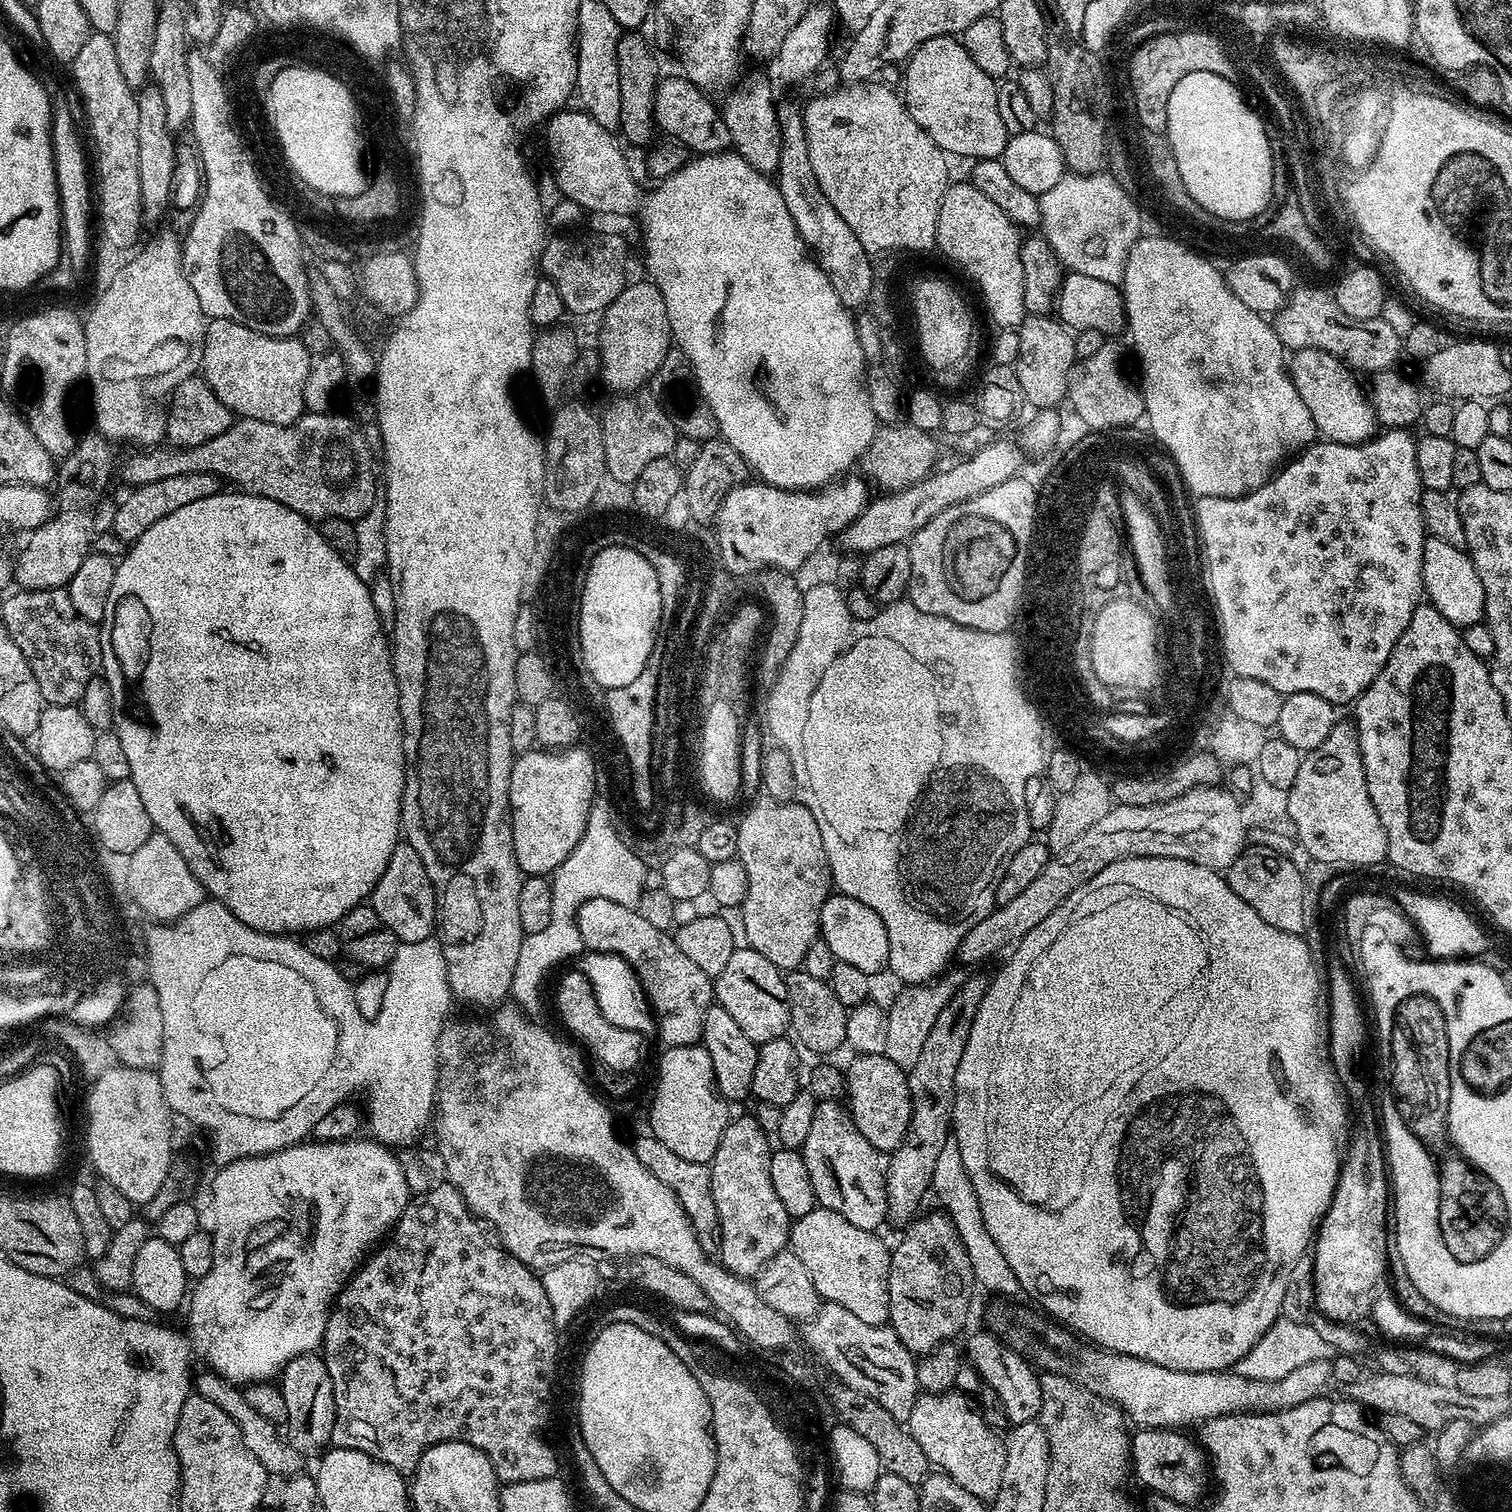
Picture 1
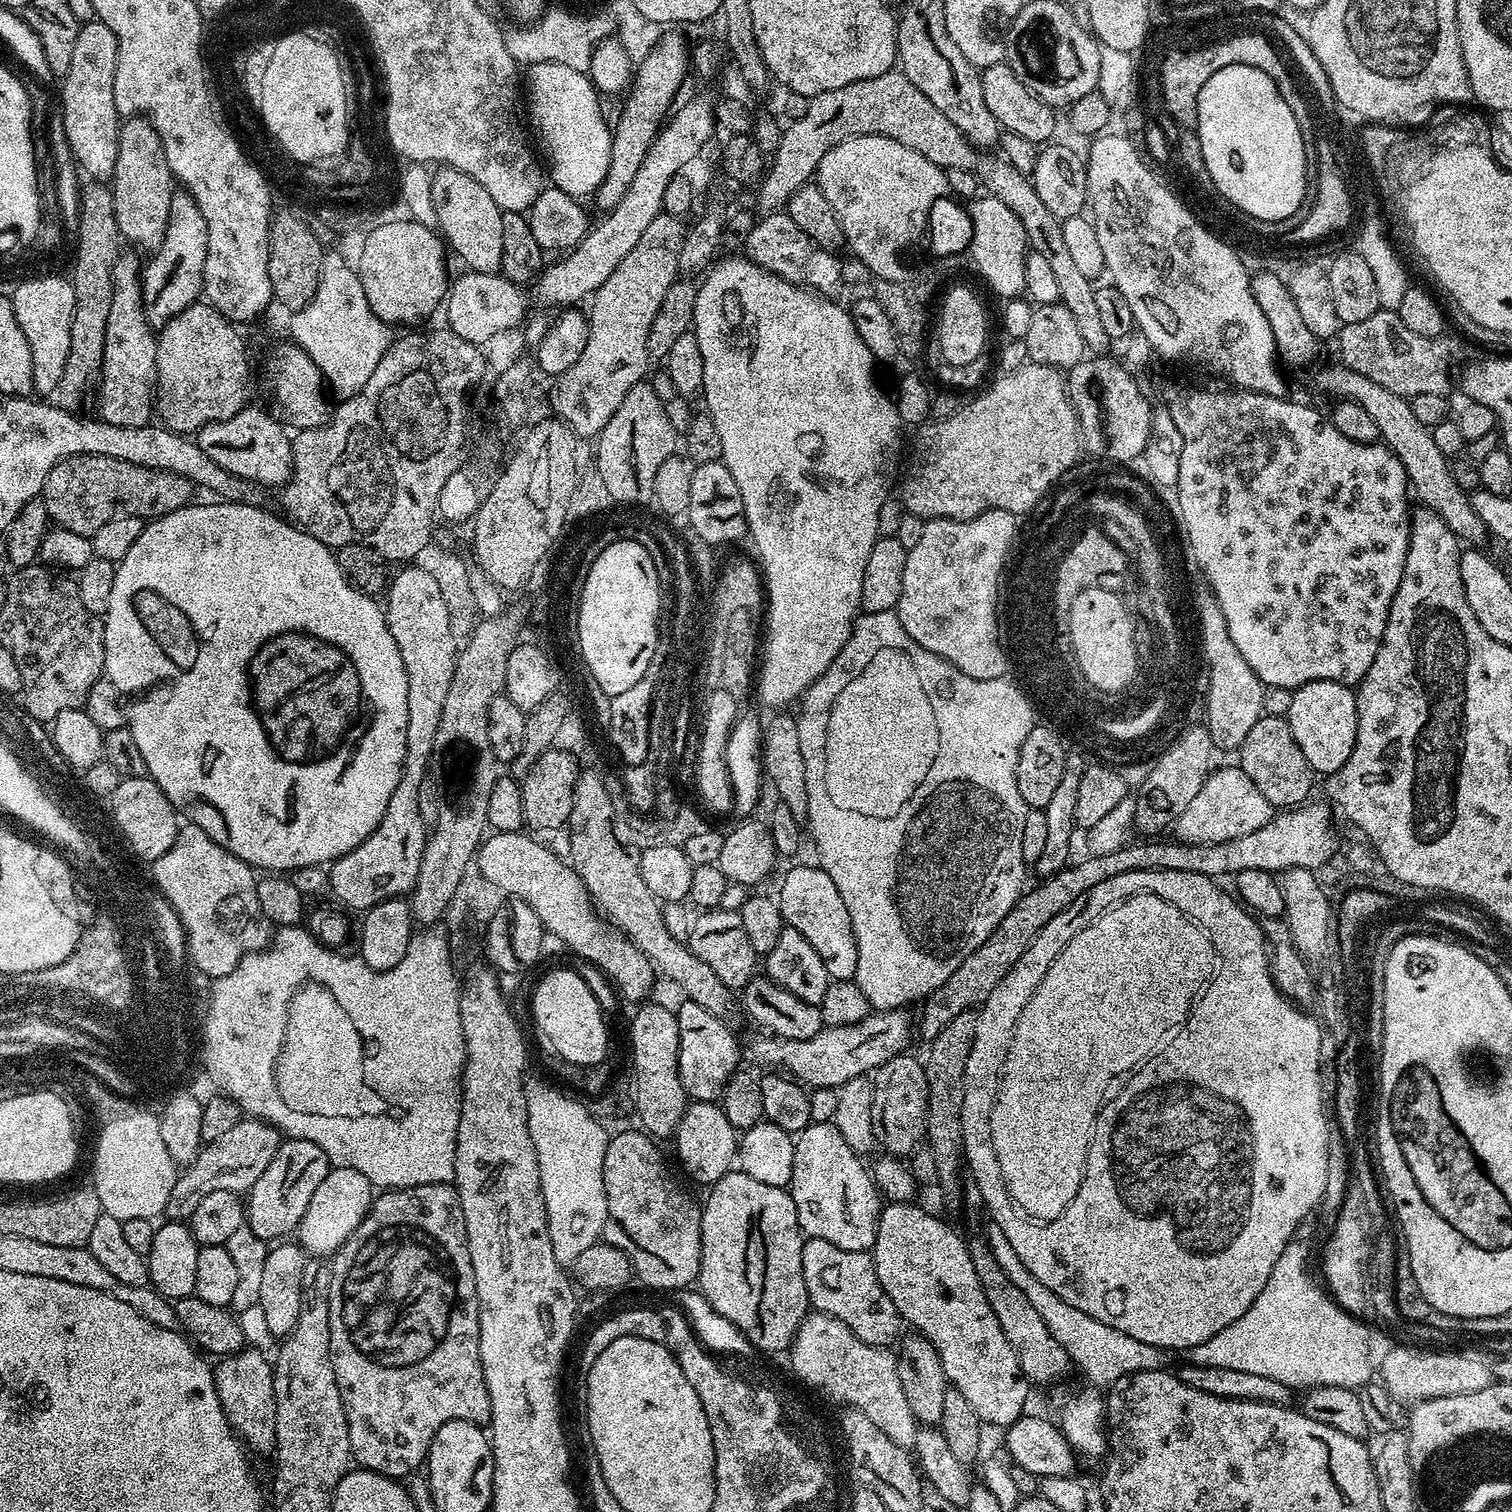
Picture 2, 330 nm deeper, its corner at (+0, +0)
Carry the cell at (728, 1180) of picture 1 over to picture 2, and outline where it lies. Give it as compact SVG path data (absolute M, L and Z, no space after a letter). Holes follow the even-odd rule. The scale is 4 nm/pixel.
M731 1170L707 1189L708 1201L703 1201L700 1213L700 1275L698 1277L698 1291L705 1296L710 1306L729 1319L742 1332L746 1339L752 1343L753 1349L764 1352L780 1352L791 1345L796 1336L798 1326L810 1311L808 1302L808 1291L806 1290L806 1278L802 1274L802 1246L806 1239L798 1226L798 1214L792 1201L791 1191L778 1186L766 1186L766 1182L758 1182L758 1178L750 1178L750 1174L739 1170Z

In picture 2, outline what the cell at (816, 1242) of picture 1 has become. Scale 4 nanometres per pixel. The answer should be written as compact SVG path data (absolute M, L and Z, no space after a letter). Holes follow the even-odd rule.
M805 1239L802 1246L802 1274L806 1278L809 1305L817 1312L825 1312L841 1320L852 1333L862 1338L862 1342L875 1348L892 1348L901 1339L900 1312L894 1302L890 1302L886 1290L882 1290L882 1282L878 1282L876 1264L868 1252L842 1250L825 1240Z

